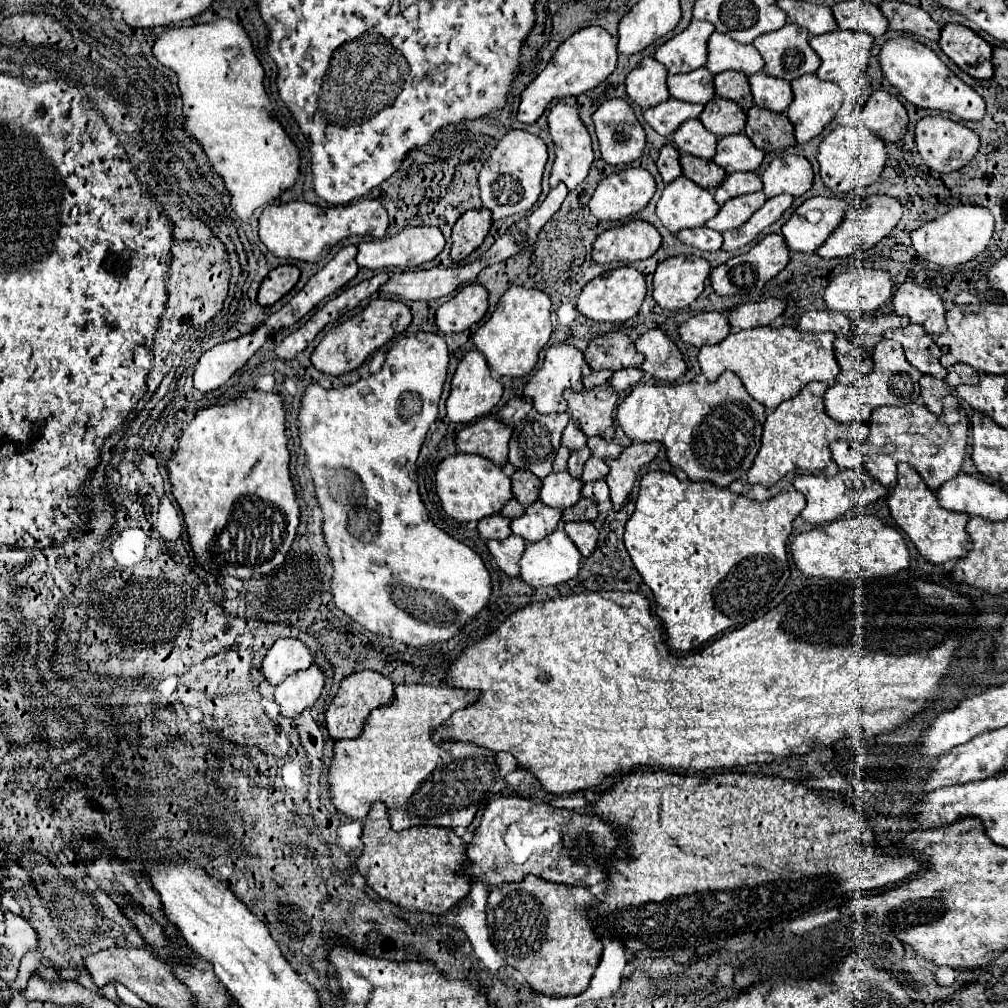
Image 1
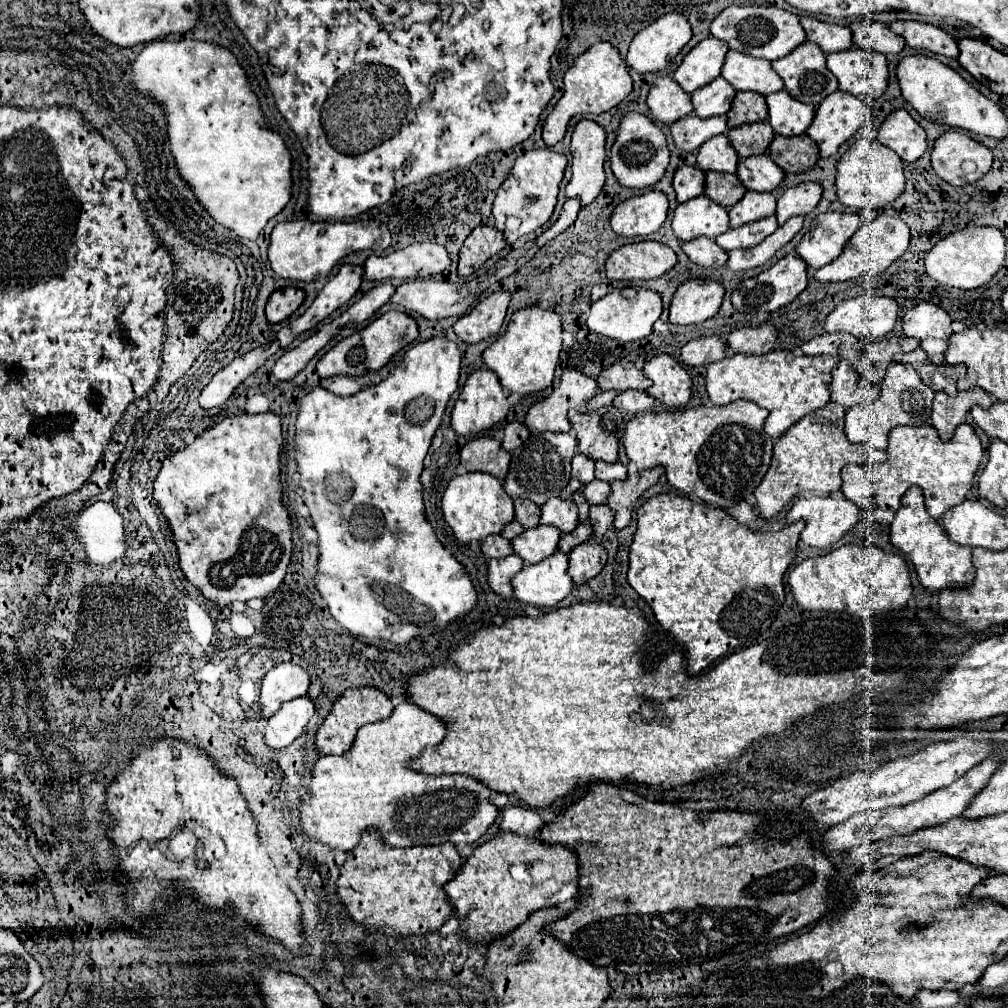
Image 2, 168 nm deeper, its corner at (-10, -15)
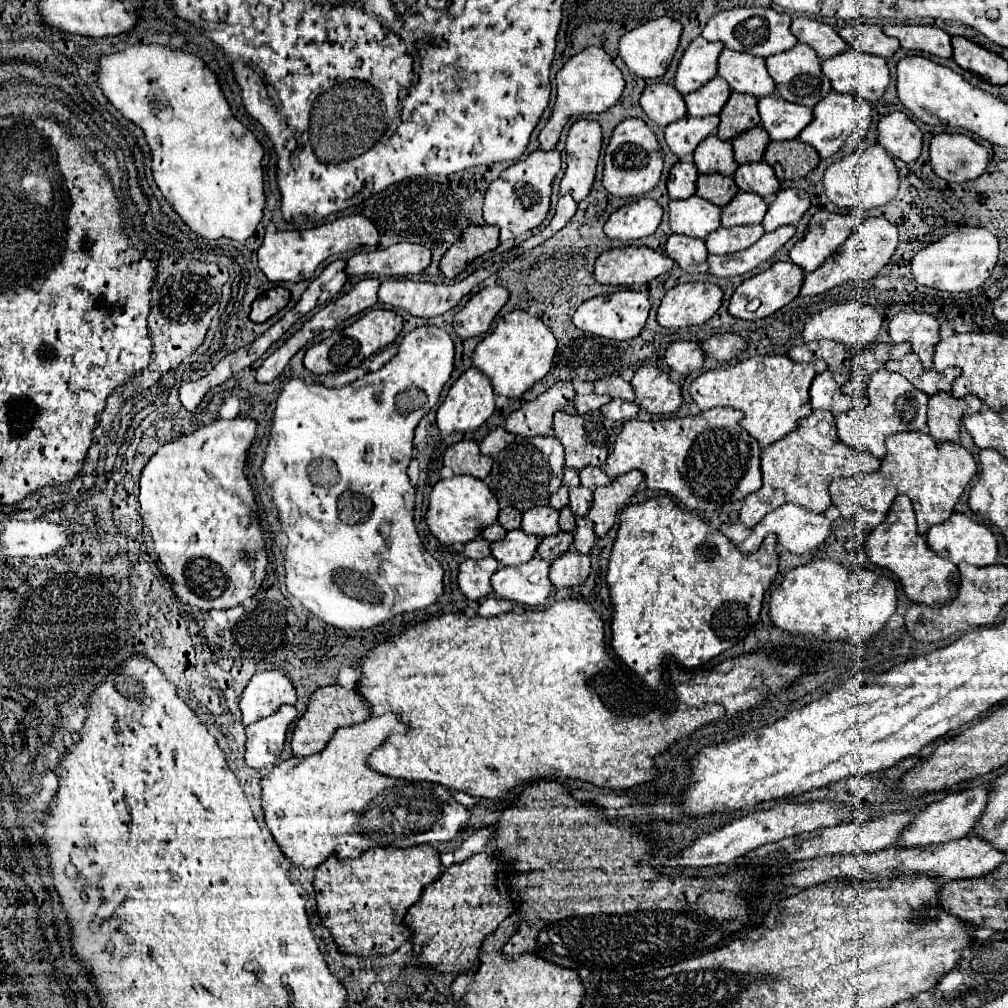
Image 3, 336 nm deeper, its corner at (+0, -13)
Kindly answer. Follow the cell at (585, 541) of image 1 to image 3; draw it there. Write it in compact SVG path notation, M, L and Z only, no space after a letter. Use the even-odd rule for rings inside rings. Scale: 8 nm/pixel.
M568 550L560 554L550 566L550 582L556 588L564 586L572 588L584 584L588 576L590 576L590 556L578 550Z

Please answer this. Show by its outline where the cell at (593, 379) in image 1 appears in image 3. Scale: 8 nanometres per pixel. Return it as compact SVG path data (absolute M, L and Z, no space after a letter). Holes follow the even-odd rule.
M586 394L586 396L576 396L576 400L574 400L574 404L576 404L576 410L578 410L578 414L586 414L586 412L590 412L590 410L598 410L600 406L604 406L606 402L610 402L612 398L608 398L608 396L600 396L600 394Z

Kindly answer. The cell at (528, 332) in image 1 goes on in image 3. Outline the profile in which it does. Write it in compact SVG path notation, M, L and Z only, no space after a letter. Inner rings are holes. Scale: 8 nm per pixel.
M514 310L514 312L508 312L502 316L502 320L496 324L496 328L476 346L474 350L474 366L478 370L482 370L490 382L492 382L492 388L502 394L502 396L508 396L508 398L520 398L528 388L532 388L538 380L542 380L550 366L552 366L552 358L554 358L554 352L556 352L556 338L554 334L550 332L550 328L536 316L530 316L528 312L524 310Z

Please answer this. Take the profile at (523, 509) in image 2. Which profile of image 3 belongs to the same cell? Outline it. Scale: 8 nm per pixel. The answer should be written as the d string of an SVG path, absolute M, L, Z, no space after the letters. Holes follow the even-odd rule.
M506 506L504 510L500 510L498 522L500 522L506 530L514 530L514 528L520 528L520 524L522 524L522 514L520 514L514 506Z

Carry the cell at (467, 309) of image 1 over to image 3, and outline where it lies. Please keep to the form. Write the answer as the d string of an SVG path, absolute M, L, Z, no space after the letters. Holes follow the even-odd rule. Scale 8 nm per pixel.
M490 286L480 290L466 302L466 306L460 312L456 312L452 324L454 332L460 338L486 334L490 330L494 316L506 304L506 298L508 298L508 290L502 286Z

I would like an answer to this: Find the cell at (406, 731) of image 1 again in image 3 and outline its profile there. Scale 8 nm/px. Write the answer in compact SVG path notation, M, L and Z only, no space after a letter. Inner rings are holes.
M394 712L366 722L338 728L330 738L326 750L306 756L288 758L272 768L262 780L262 806L266 824L282 846L282 852L298 866L318 866L330 854L338 858L356 858L366 848L376 846L416 846L416 844L442 844L454 840L468 824L472 812L458 804L446 786L430 782L408 782L402 778L390 778L368 766L370 754L380 748L392 734L408 734L410 726Z

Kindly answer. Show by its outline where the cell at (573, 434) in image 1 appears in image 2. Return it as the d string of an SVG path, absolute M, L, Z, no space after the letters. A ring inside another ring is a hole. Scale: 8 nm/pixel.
M580 452L572 458L572 478L588 484L594 480L594 460L584 458Z

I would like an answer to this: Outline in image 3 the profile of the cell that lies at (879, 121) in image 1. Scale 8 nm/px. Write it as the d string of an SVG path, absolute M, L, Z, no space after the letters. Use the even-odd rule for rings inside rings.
M890 112L878 122L878 142L890 156L912 162L922 152L922 132L904 112Z

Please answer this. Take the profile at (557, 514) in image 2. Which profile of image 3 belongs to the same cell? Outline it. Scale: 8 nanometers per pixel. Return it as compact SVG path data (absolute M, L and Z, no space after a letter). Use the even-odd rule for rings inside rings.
M536 506L530 508L524 518L522 518L522 530L534 536L552 536L560 532L558 526L558 510L554 510L552 506Z

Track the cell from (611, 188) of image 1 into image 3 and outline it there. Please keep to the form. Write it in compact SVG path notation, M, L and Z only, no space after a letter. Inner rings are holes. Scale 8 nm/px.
M638 198L616 212L604 224L606 236L616 240L636 240L656 232L662 220L662 206L652 198Z

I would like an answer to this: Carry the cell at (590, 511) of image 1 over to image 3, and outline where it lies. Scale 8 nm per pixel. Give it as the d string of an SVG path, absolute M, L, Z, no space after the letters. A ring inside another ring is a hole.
M558 532L556 536L548 536L540 542L538 546L538 554L548 560L548 562L554 562L562 552L566 552L568 548L572 546L572 534L570 532Z

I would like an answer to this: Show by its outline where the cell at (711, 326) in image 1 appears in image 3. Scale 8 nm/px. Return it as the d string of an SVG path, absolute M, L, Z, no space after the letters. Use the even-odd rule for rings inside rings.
M680 340L680 342L672 342L666 348L664 360L674 372L688 374L688 372L694 372L694 370L702 368L702 364L706 360L706 354L704 354L704 350L698 342Z

